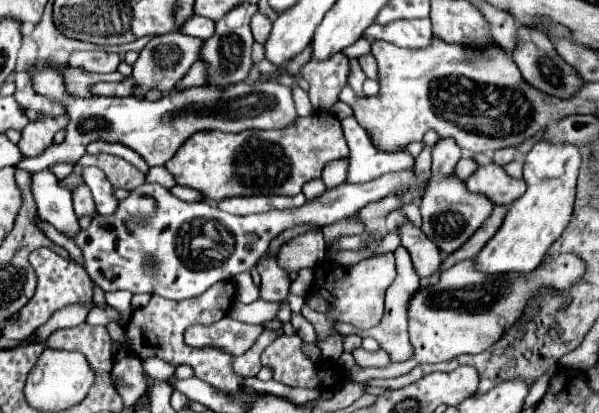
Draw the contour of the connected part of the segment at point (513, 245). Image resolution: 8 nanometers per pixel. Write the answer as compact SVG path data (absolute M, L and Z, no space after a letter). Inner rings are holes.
M536 142L534 148L526 154L526 162L524 162L524 180L526 180L526 192L514 200L508 206L506 218L500 226L500 230L496 232L494 238L488 240L488 244L480 250L480 254L476 256L476 270L482 274L530 274L538 268L538 264L544 260L548 248L560 238L560 234L564 232L564 228L568 226L570 218L572 218L572 210L574 210L574 194L576 194L576 178L578 178L578 168L582 162L581 154L576 146L572 144L548 144L548 142Z

